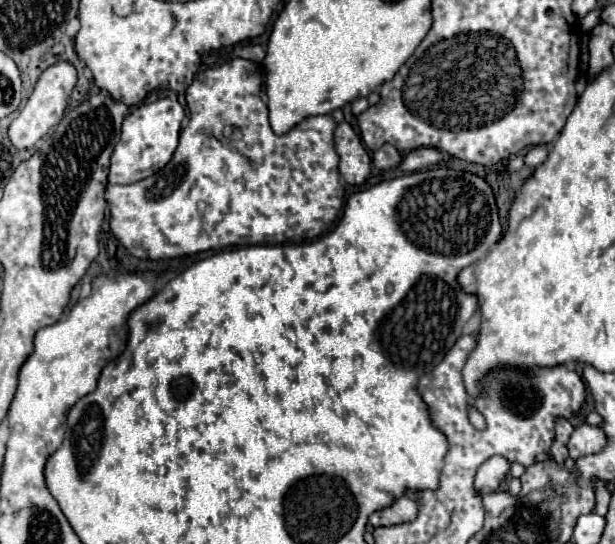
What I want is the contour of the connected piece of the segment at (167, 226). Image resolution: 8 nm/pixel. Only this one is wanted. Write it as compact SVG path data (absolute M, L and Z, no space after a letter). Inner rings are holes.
M233 57L233 59L225 61L221 67L213 67L213 69L207 69L207 71L199 73L185 91L185 101L187 101L187 107L189 107L189 123L179 135L179 145L177 145L171 161L159 173L155 173L155 175L151 175L143 181L129 183L129 185L109 185L107 187L105 201L107 201L109 211L111 211L111 231L127 247L127 251L131 255L135 255L139 259L173 259L173 257L181 257L181 255L193 255L193 253L201 253L201 251L211 251L211 249L223 249L223 247L231 246L259 245L259 243L281 245L281 243L301 243L301 241L307 243L307 241L317 239L321 233L325 233L327 229L333 227L333 223L337 221L337 215L343 207L343 201L345 201L343 185L339 181L339 167L337 167L339 165L339 155L335 153L335 145L333 145L333 129L335 129L337 121L329 115L307 117L301 123L297 123L291 131L287 131L283 135L275 135L271 125L269 125L269 119L267 119L267 105L259 97L261 95L261 85L263 85L261 65L257 65L253 61L247 61L247 59L241 59L241 57ZM227 125L247 129L247 135L243 135L237 141L227 139L223 135L223 129Z

